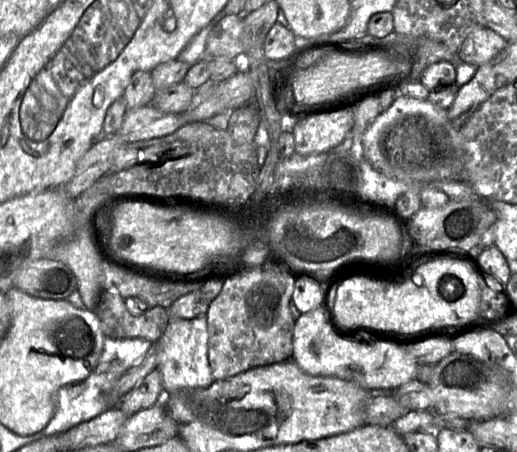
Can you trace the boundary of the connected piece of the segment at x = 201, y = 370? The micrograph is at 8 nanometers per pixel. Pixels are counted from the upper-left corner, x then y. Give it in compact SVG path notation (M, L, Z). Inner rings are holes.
M207 316L194 319L169 318L168 326L155 342L157 345L157 369L161 373L164 395L187 388L204 388L214 382L208 360Z

